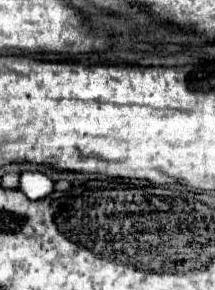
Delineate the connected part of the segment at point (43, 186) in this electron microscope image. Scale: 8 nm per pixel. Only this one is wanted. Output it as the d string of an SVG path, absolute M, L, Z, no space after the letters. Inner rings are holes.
M24 172L20 176L20 190L30 200L40 200L40 198L46 198L54 190L54 182L42 172Z

